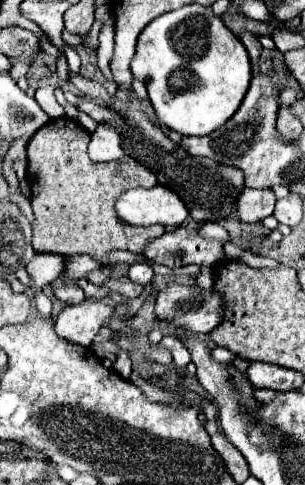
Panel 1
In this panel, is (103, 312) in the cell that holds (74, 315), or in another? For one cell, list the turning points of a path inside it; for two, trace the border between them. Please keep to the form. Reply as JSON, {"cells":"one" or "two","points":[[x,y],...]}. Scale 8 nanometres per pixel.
{"cells":"one","points":[[87,313]]}

